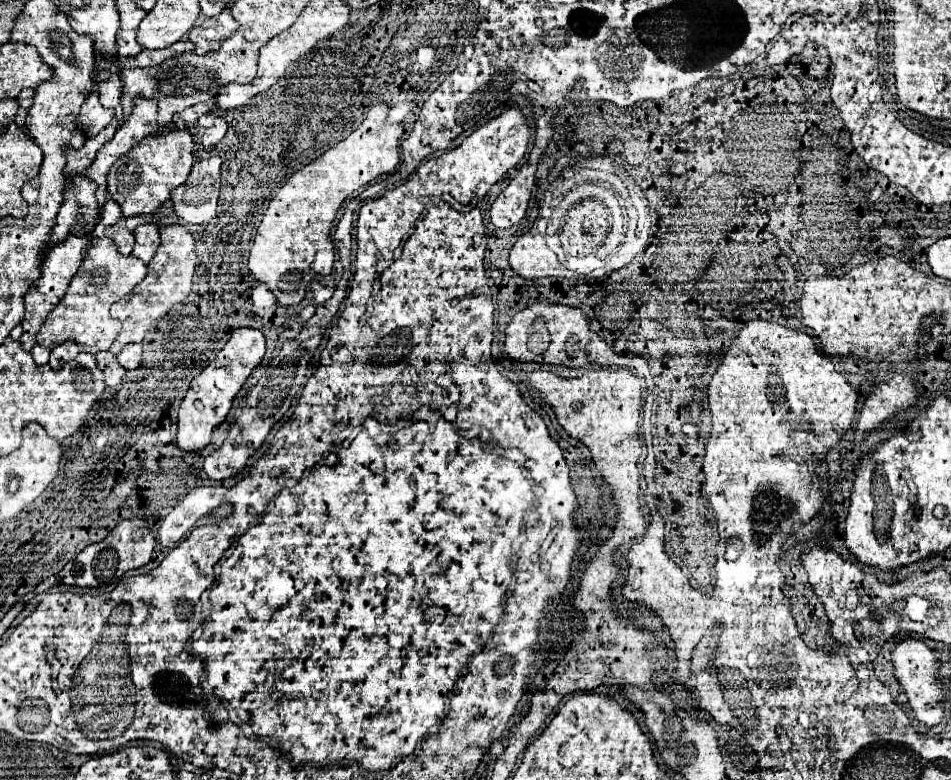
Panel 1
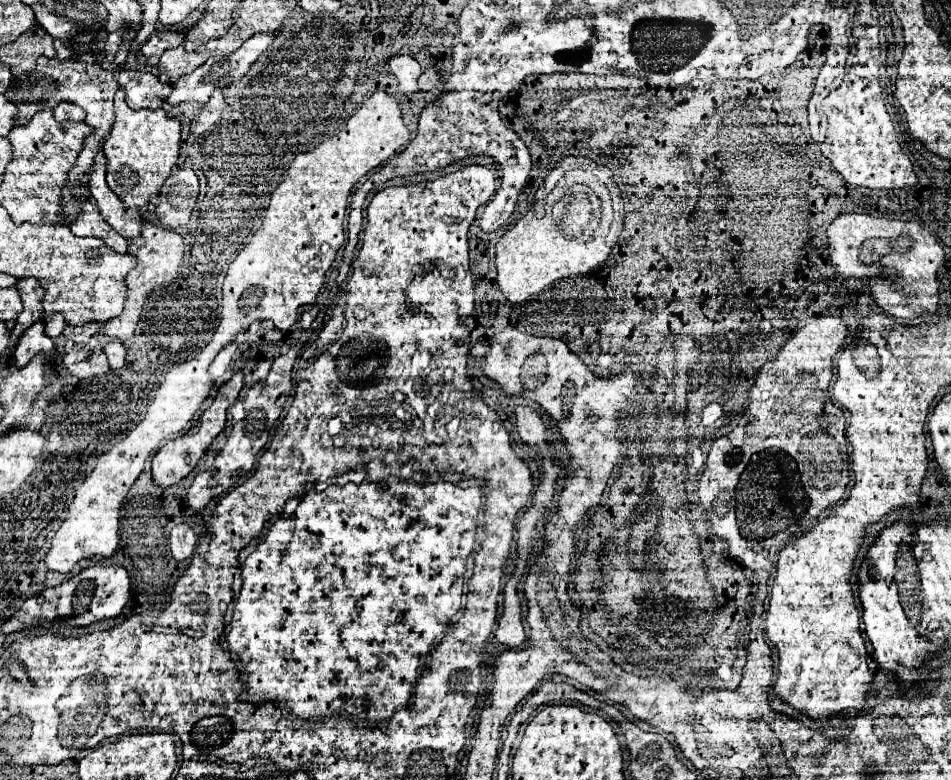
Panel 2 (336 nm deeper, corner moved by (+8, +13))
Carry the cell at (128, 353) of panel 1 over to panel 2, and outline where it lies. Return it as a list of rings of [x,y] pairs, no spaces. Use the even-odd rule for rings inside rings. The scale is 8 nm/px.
[[[111,340],[111,342],[107,342],[103,350],[105,350],[105,354],[107,354],[107,358],[109,358],[109,364],[111,364],[111,368],[113,368],[113,370],[123,366],[125,346],[123,346],[119,340]]]

